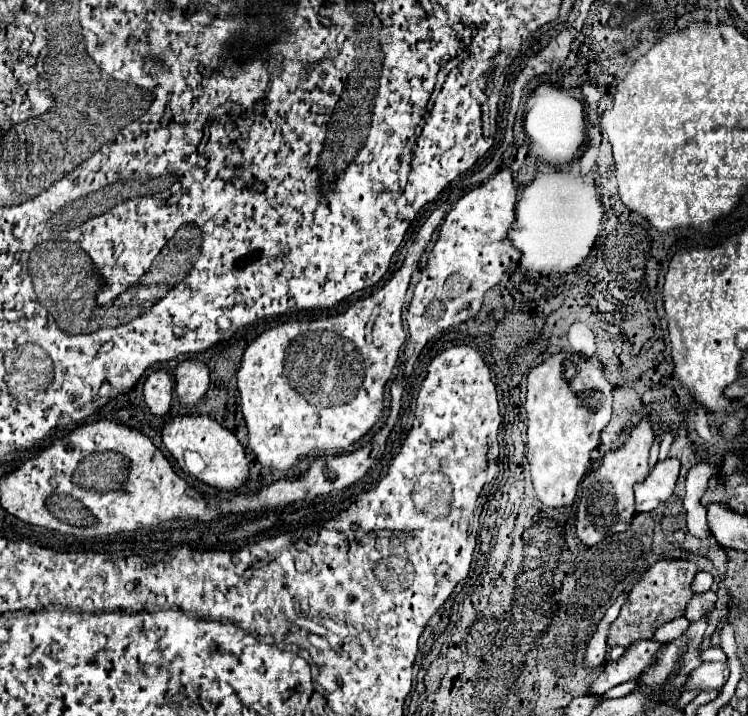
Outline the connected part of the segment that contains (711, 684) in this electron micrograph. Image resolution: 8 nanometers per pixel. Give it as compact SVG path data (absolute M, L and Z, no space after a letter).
M701 663L699 667L695 667L689 675L687 681L683 683L683 687L679 687L679 693L687 693L687 691L719 691L723 689L723 685L729 679L729 667L727 663Z

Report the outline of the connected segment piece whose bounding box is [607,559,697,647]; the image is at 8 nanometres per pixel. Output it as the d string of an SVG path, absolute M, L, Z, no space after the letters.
M661 559L657 565L651 565L643 579L633 587L629 601L621 607L619 617L611 623L607 645L609 647L629 647L639 639L651 639L659 625L669 623L685 615L685 607L691 601L691 581L697 573L697 565L683 559Z

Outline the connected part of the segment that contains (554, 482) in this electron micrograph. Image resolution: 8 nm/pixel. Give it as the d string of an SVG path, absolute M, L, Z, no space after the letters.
M557 353L527 377L527 459L533 487L545 507L571 507L585 473L593 471L591 451L601 443L601 431L611 419L611 385L591 359Z

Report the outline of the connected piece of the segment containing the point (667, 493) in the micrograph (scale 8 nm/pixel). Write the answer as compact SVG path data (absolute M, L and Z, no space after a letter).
M665 459L655 465L655 469L647 475L645 483L639 483L635 487L637 513L653 511L673 495L679 469L681 469L681 461L677 459Z

